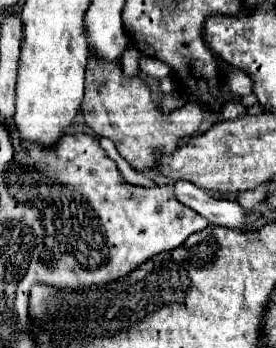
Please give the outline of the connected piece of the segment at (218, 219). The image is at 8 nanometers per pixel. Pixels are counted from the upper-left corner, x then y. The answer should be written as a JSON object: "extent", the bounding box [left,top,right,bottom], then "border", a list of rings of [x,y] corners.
{"extent":[173,180,245,228],"border":[[[177,180],[173,184],[173,192],[177,200],[203,218],[209,220],[211,226],[227,226],[227,228],[241,228],[245,224],[245,212],[237,202],[231,200],[215,200],[209,192],[193,186],[187,180]]]}

